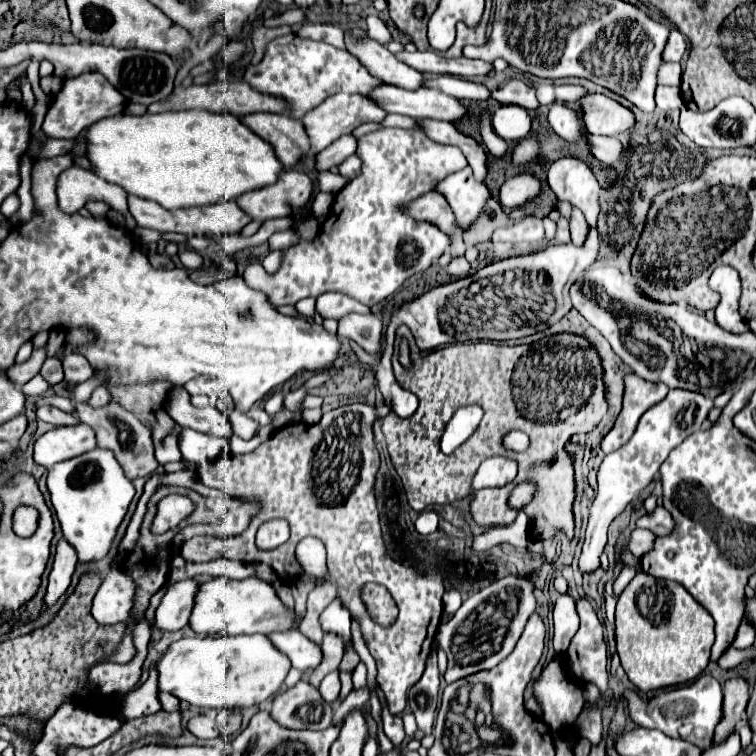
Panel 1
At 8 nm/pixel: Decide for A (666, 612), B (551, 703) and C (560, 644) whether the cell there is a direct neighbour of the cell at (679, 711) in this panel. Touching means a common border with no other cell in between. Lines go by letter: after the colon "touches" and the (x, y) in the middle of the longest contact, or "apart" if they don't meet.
A: touches (679, 684)
B: apart
C: apart

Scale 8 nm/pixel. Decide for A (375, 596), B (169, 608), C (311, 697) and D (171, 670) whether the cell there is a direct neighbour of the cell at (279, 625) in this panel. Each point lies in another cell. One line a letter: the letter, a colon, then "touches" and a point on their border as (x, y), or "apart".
A: apart
B: touches (194, 605)
C: apart
D: touches (230, 635)

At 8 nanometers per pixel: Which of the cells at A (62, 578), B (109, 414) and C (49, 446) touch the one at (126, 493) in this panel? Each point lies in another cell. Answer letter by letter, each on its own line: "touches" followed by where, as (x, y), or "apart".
A: touches (72, 547)
B: touches (117, 460)
C: touches (73, 457)

